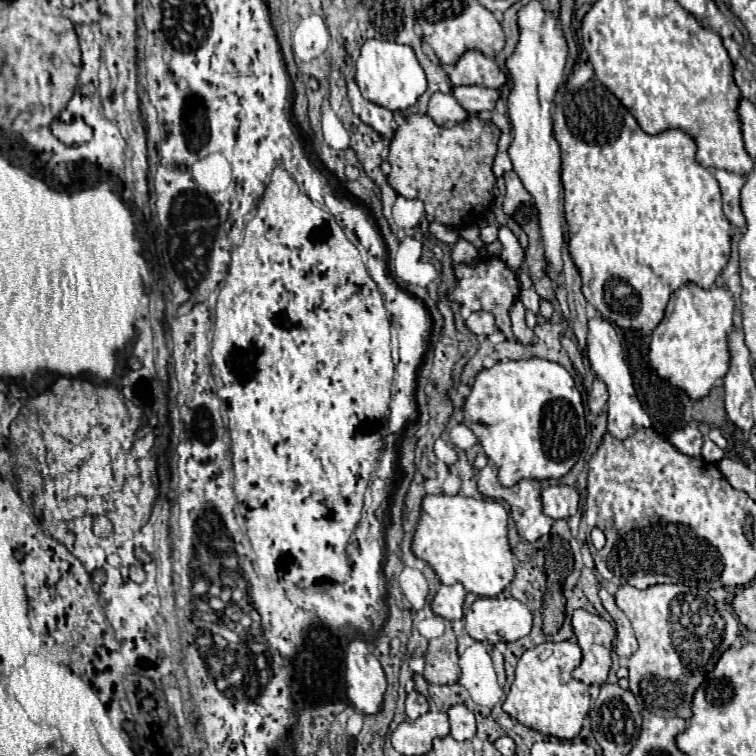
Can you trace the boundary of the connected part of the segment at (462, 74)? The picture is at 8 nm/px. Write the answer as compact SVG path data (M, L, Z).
M477 50L465 52L455 64L455 70L451 72L449 78L453 86L479 84L487 88L501 88L507 82L507 76L499 70L497 62L483 56Z

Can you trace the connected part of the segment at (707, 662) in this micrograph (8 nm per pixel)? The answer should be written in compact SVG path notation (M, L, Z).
M625 584L615 592L615 602L631 620L631 626L639 642L637 652L633 652L629 658L629 688L635 692L637 686L645 708L657 716L665 716L665 718L679 716L685 720L691 718L693 696L697 688L705 682L705 676L713 670L713 664L717 664L721 654L735 644L739 636L739 620L735 618L733 612L729 612L729 608L723 612L713 598L693 596L689 592L689 586L677 586L677 584L657 584L647 590Z

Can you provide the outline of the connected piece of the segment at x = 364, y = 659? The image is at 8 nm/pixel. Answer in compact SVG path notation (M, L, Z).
M361 636L351 640L347 646L345 664L345 686L349 700L359 712L377 714L383 704L387 682L377 656L371 652L371 644Z

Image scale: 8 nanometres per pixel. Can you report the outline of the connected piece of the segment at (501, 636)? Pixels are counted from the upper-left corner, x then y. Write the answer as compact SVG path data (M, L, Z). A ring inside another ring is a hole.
M477 598L465 614L465 630L481 642L513 642L531 632L531 612L515 598Z

